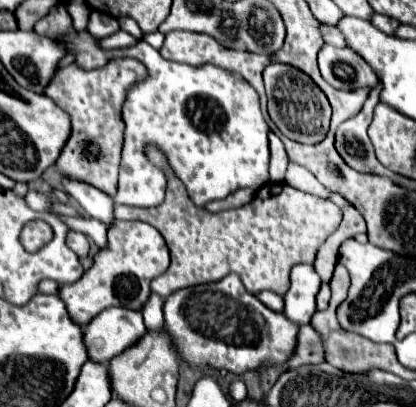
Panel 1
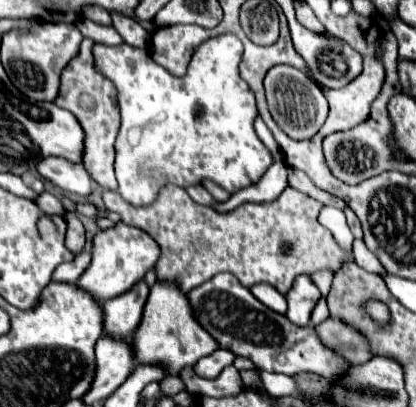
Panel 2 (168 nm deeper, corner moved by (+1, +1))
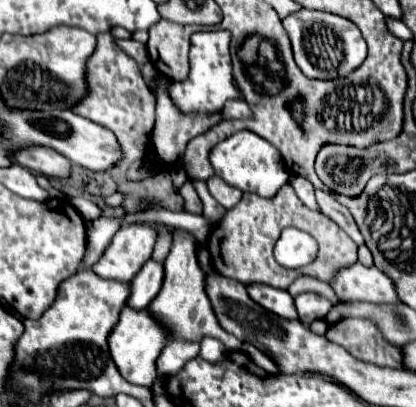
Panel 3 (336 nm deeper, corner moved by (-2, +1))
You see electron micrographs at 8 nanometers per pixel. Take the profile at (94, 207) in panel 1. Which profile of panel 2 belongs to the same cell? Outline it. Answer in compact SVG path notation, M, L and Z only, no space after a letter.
M47 157L47 159L39 161L37 171L45 179L49 179L57 187L61 187L73 195L89 197L93 193L95 183L87 175L83 165L79 165L79 163L71 163L71 161L65 161L61 157Z

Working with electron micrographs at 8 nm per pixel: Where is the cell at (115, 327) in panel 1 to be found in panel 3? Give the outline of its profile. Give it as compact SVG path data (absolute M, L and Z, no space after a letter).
M150 259L132 279L132 295L128 305L132 309L146 309L150 301L158 295L164 281L164 265L160 261Z

